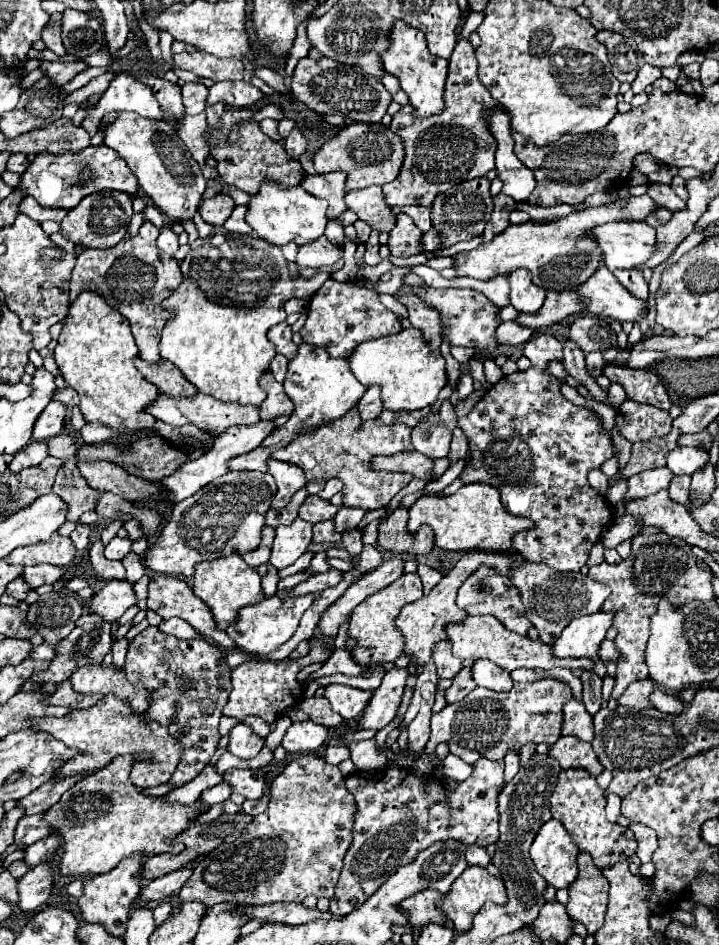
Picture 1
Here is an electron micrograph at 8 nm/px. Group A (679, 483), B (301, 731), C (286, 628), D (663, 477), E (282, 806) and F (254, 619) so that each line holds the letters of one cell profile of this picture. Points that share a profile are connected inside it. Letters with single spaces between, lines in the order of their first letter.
A
B
C F
D
E

